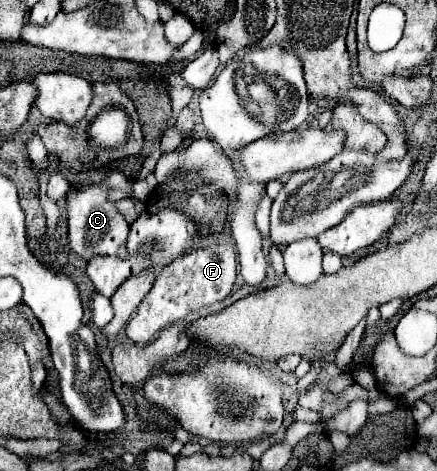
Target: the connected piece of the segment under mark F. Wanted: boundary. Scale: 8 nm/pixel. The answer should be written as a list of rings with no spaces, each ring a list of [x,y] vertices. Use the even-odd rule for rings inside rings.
[[[220,243],[190,251],[188,255],[164,267],[162,273],[156,277],[150,293],[142,299],[136,315],[130,319],[126,327],[128,339],[134,343],[150,343],[150,339],[156,339],[156,335],[172,323],[182,321],[190,313],[204,309],[206,305],[210,305],[210,301],[222,301],[232,291],[234,263],[234,247],[230,243]]]

